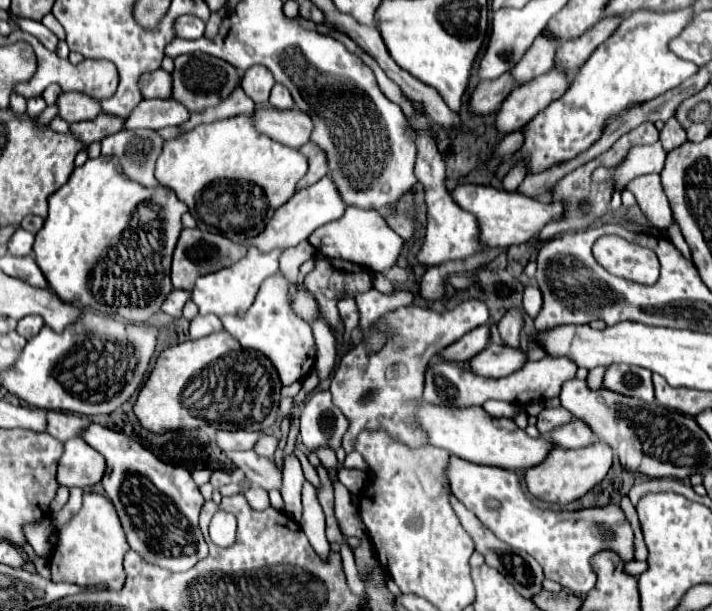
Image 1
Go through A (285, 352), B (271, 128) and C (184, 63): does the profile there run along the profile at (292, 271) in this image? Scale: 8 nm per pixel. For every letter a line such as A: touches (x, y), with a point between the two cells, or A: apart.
A: touches (284, 276)
B: apart
C: apart

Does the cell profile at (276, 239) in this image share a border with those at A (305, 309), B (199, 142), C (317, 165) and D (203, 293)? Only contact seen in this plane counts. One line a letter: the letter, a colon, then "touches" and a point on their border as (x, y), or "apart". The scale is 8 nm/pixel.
A: apart
B: touches (269, 218)
C: touches (312, 184)
D: touches (265, 252)

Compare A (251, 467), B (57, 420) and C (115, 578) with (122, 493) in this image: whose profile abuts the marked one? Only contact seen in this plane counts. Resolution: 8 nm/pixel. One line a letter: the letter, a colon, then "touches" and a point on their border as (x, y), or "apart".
A: apart
B: touches (85, 428)
C: touches (119, 520)

